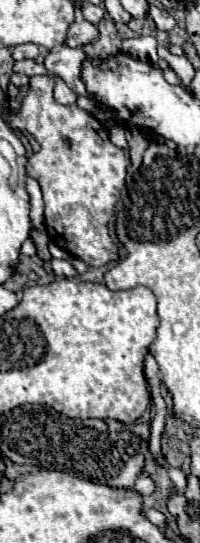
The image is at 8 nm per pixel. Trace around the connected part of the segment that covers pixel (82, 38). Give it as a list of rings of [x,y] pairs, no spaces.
[[[76,19],[70,27],[68,27],[68,37],[66,37],[66,45],[68,47],[84,47],[86,43],[94,41],[98,37],[98,29],[96,25],[92,25],[86,19]]]

